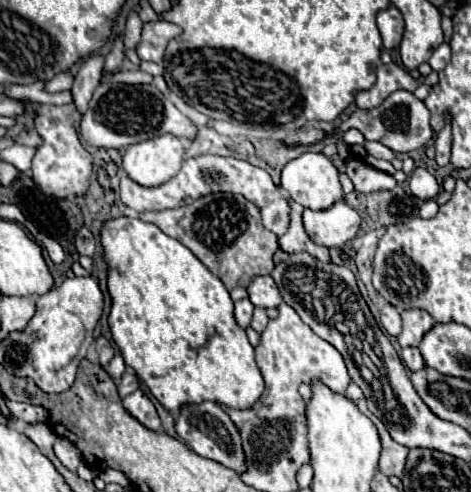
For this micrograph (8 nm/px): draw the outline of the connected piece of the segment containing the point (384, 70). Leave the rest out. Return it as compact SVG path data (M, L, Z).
M394 62L392 64L382 64L378 68L376 84L370 90L366 90L366 92L358 92L356 104L362 110L370 110L370 108L382 104L382 100L386 96L390 96L392 92L396 92L396 90L414 92L416 88L418 88L418 82L404 68L400 68Z

